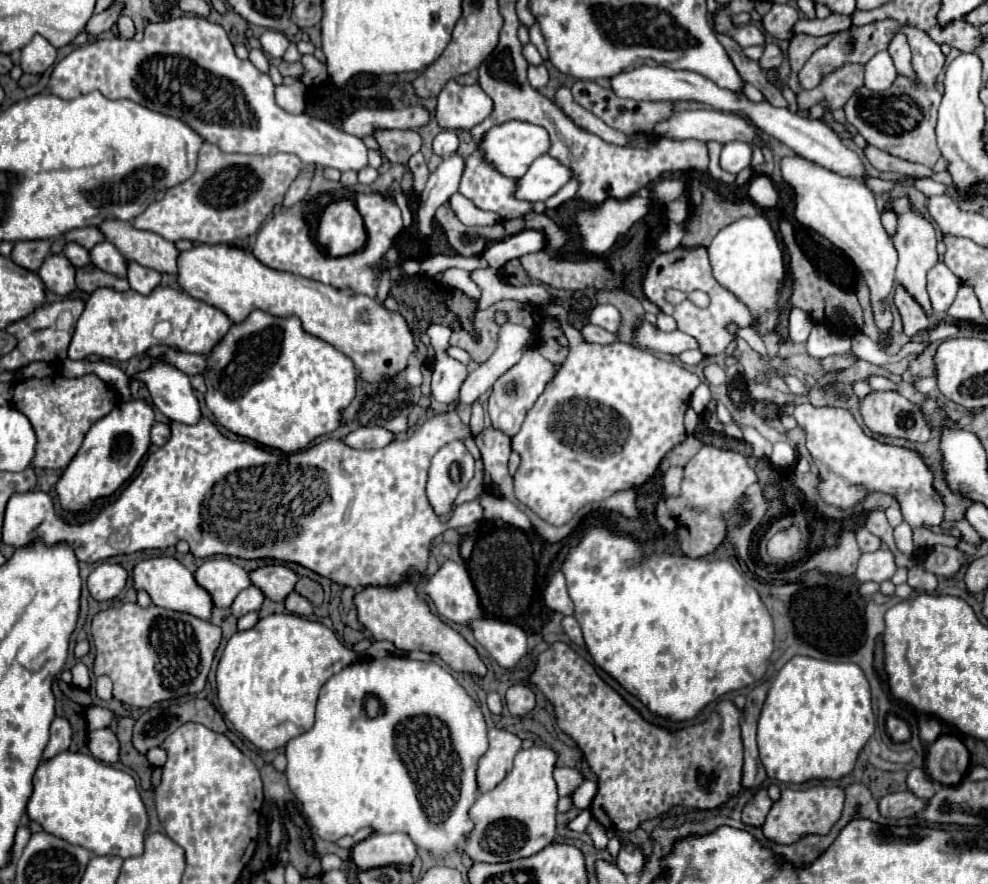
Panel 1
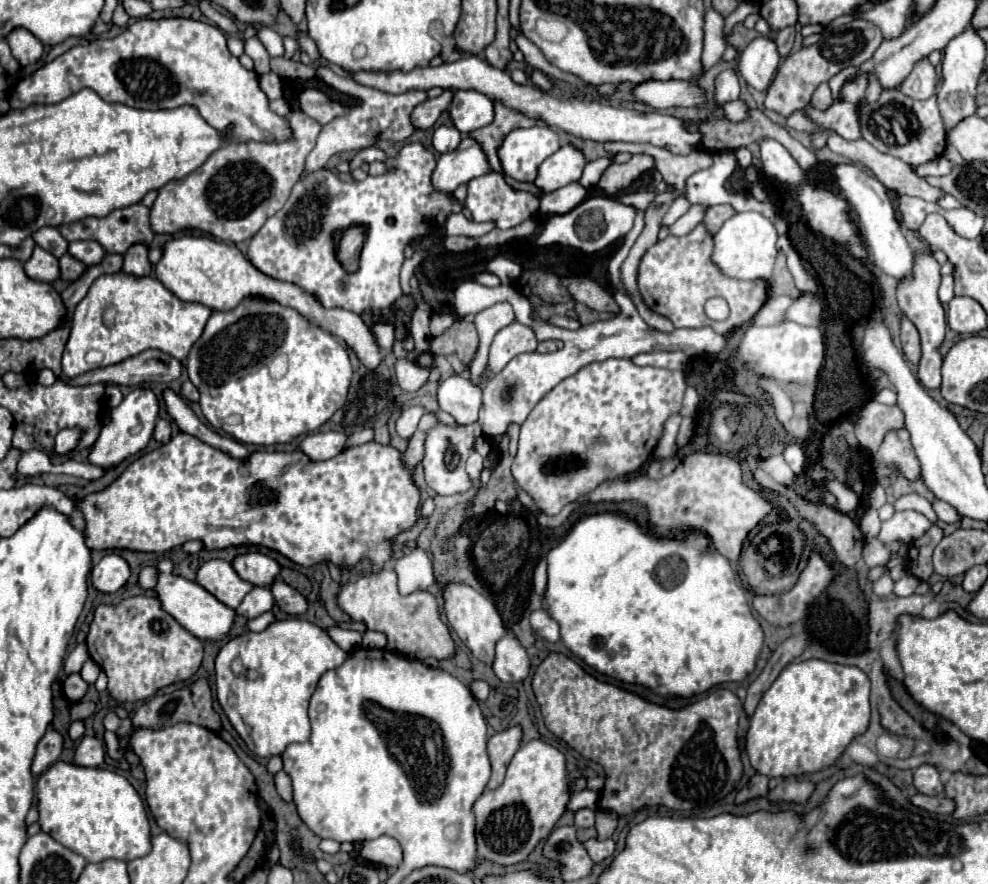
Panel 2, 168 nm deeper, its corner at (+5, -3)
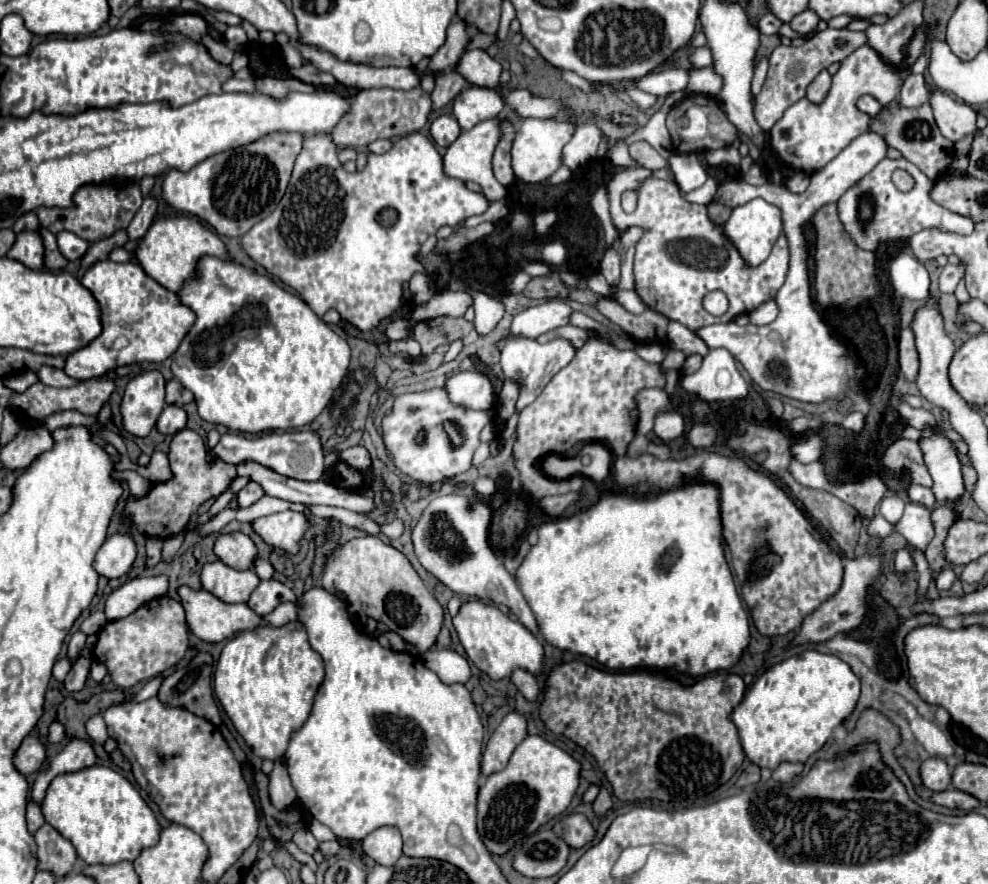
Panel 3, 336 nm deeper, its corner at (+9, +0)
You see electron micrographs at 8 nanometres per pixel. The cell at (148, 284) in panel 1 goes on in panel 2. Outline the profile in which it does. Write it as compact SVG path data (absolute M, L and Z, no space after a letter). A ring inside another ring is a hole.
M134 243L124 253L124 273L132 273L136 277L150 275L150 261L148 261L148 247L144 243Z

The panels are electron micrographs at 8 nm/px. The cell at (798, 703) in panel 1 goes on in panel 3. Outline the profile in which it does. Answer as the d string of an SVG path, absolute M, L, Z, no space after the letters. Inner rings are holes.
M806 650L768 668L756 680L756 684L750 688L730 718L738 728L740 742L748 760L760 768L776 770L782 762L806 762L814 752L818 752L832 738L832 732L854 712L858 698L860 678L844 660L832 654Z

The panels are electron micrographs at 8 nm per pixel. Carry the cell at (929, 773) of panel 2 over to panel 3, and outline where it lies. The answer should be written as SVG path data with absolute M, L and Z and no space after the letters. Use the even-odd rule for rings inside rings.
M928 758L920 766L922 784L934 792L942 792L950 786L950 770L942 758Z

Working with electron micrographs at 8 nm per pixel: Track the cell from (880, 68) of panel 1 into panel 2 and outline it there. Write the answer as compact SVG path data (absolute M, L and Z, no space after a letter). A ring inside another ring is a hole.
M870 75L870 85L868 85L868 89L866 89L866 101L868 101L868 103L876 103L876 99L880 99L880 93L882 93L882 87L878 85L876 77Z

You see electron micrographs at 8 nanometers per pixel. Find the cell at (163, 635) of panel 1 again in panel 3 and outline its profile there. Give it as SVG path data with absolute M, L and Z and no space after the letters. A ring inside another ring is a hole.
M154 598L142 604L126 618L106 622L92 646L92 658L102 662L118 688L132 688L142 680L160 676L174 668L188 650L188 628L184 620L184 608L172 598Z

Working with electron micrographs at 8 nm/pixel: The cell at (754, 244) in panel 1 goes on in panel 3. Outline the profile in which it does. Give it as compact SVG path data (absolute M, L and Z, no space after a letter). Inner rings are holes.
M754 198L748 204L734 208L732 214L730 214L730 218L722 224L722 230L724 230L724 236L736 246L736 250L742 256L744 264L748 268L754 268L754 266L762 264L768 258L774 242L782 234L780 210L776 206L772 206L772 204L768 204L762 198Z

